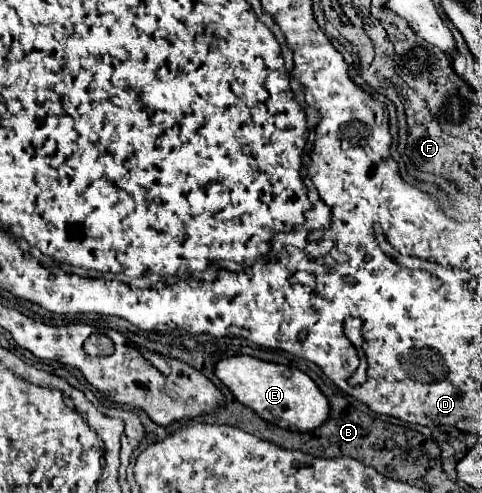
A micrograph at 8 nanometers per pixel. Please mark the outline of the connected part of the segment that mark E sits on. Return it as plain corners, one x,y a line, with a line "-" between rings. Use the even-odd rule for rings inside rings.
231,356
215,364
215,376
231,390
235,400
251,408
263,420
295,430
313,430
323,424
323,420
329,418
329,402
317,384
299,370
289,370
289,376
283,372
283,366
253,356

